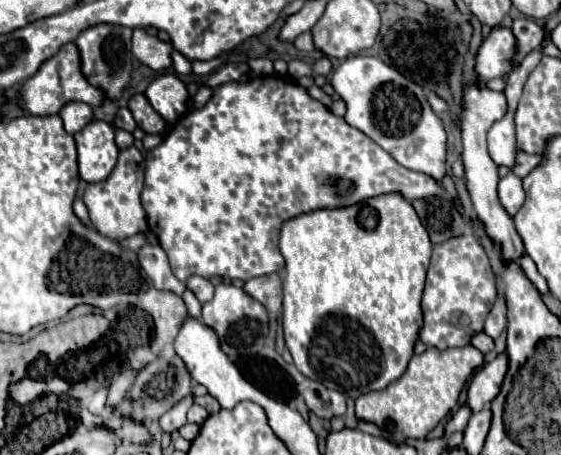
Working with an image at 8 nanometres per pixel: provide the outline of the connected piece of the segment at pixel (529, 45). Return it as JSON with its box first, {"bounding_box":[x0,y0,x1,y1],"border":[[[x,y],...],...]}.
{"bounding_box":[513,19,545,63],"border":[[[517,19],[517,21],[513,21],[513,35],[517,37],[515,63],[521,63],[521,59],[529,51],[539,47],[539,43],[543,41],[545,33],[543,33],[543,29],[533,19]]]}

